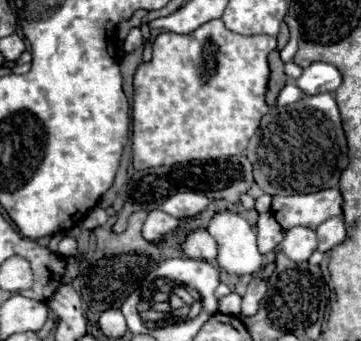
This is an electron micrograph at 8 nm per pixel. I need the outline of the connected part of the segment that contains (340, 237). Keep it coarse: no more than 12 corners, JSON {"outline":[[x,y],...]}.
{"outline":[[335,216],[317,228],[319,252],[345,240],[343,218]]}

